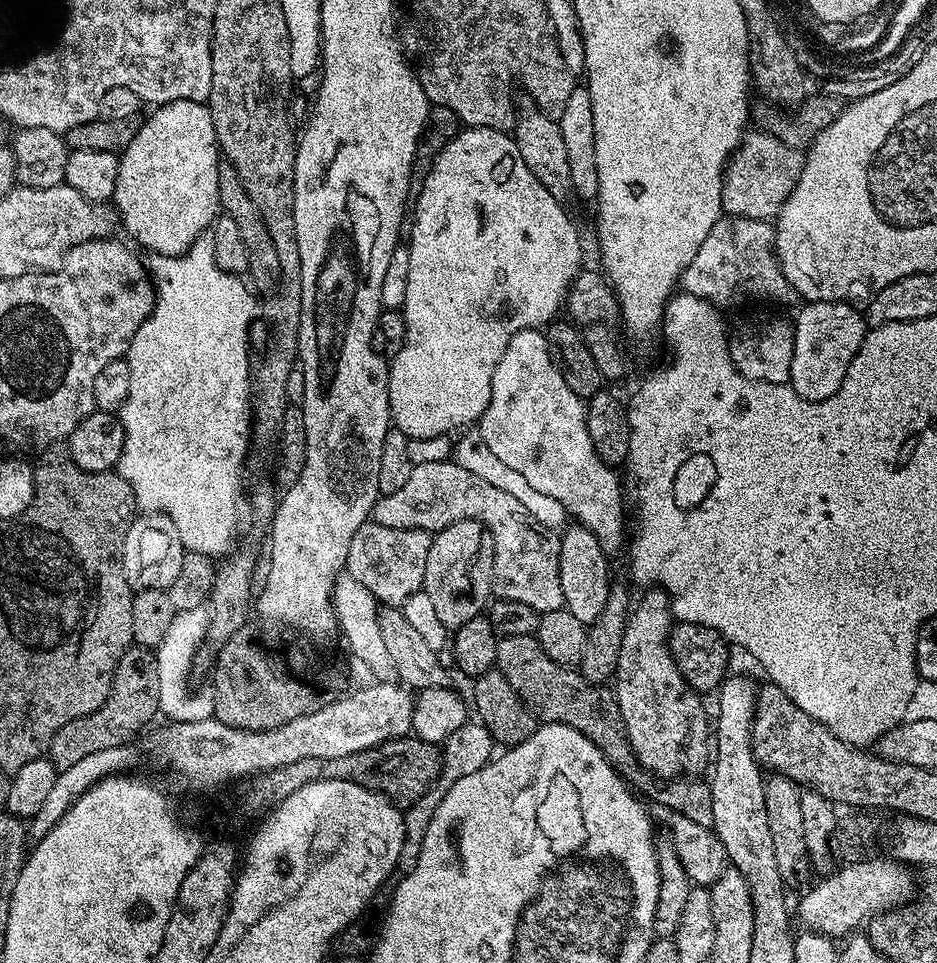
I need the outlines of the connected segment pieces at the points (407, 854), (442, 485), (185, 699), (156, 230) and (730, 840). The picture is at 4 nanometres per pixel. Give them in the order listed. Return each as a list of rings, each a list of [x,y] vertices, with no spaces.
[[[479,722],[463,724],[458,730],[454,730],[454,734],[450,734],[448,740],[444,741],[438,782],[434,783],[424,796],[414,801],[411,808],[404,812],[404,841],[402,842],[399,863],[401,869],[407,870],[416,865],[416,859],[422,846],[422,838],[426,834],[426,826],[430,826],[430,818],[436,812],[436,807],[442,802],[446,789],[459,776],[474,774],[474,770],[482,770],[482,766],[486,766],[489,760],[493,759],[494,751],[492,752],[492,748],[494,749],[492,736]]]
[[[451,459],[442,462],[422,462],[413,464],[410,479],[402,490],[394,490],[394,494],[386,494],[377,499],[372,508],[371,519],[382,526],[391,528],[420,528],[424,532],[435,533],[459,520],[477,520],[488,527],[494,542],[494,562],[492,563],[492,591],[499,599],[522,602],[538,613],[558,610],[564,607],[562,586],[558,578],[558,558],[560,557],[560,541],[549,529],[544,528],[518,502],[518,498],[506,494],[506,490],[498,490],[498,486],[490,486],[470,470],[462,470]]]
[[[195,608],[189,612],[177,612],[166,638],[154,649],[158,662],[158,682],[160,683],[160,712],[168,715],[169,721],[181,724],[182,722],[202,722],[214,717],[214,698],[210,694],[188,696],[188,675],[191,674],[192,663],[196,660],[196,644],[203,645],[205,643],[207,626],[208,613],[204,608]]]
[[[175,100],[173,104],[161,104],[155,109],[156,112],[145,124],[137,127],[130,146],[119,153],[118,178],[116,179],[116,195],[114,197],[114,208],[118,213],[119,223],[124,223],[124,228],[144,248],[149,248],[149,253],[158,256],[183,256],[195,240],[201,239],[211,229],[213,220],[221,211],[220,195],[218,194],[218,170],[222,163],[222,153],[216,143],[214,134],[214,122],[211,111],[198,100]]]
[[[729,675],[718,689],[717,716],[714,716],[714,763],[711,765],[712,828],[724,844],[731,867],[751,877],[752,856],[771,858],[774,842],[770,838],[770,826],[766,826],[765,777],[752,757],[752,722],[756,713],[757,689],[744,676]]]

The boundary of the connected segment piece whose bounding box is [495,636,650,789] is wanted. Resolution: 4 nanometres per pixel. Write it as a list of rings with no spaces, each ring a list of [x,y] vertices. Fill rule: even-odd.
[[[501,636],[496,642],[495,667],[514,686],[518,698],[527,706],[537,721],[545,724],[565,724],[578,730],[610,762],[614,771],[620,773],[629,785],[637,789],[644,788],[650,781],[649,773],[638,762],[634,750],[628,741],[626,726],[622,722],[622,714],[618,710],[618,702],[613,693],[594,692],[594,696],[580,683],[580,672],[571,668],[554,674],[554,667],[548,662],[548,655],[541,652],[537,640],[527,640],[525,636]]]

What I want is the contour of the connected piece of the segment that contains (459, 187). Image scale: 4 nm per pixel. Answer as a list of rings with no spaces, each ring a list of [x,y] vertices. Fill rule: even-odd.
[[[465,127],[456,133],[447,144],[439,149],[440,152],[430,164],[430,171],[424,178],[422,186],[422,194],[414,202],[416,208],[416,217],[412,220],[412,241],[407,241],[409,250],[409,273],[406,277],[406,296],[402,307],[404,314],[404,345],[396,352],[396,357],[391,357],[388,365],[388,397],[390,398],[390,410],[392,411],[392,424],[398,430],[402,430],[408,435],[409,440],[421,440],[422,438],[434,438],[435,436],[448,436],[452,434],[455,428],[460,428],[463,424],[475,425],[479,421],[480,416],[486,410],[486,406],[490,402],[490,390],[494,382],[494,370],[498,366],[498,362],[502,358],[502,354],[506,354],[506,346],[510,342],[510,338],[514,338],[514,334],[518,334],[524,328],[543,329],[545,326],[553,323],[557,319],[556,311],[561,311],[562,305],[565,303],[568,287],[572,284],[574,277],[582,271],[580,264],[580,236],[576,233],[576,228],[572,225],[570,217],[564,213],[565,205],[561,201],[554,198],[554,194],[550,194],[550,190],[546,190],[546,186],[542,186],[542,182],[538,182],[538,178],[534,178],[534,174],[530,174],[530,166],[526,166],[526,162],[522,162],[522,154],[518,154],[518,146],[515,139],[511,135],[507,136],[507,131],[498,128],[470,128]]]

